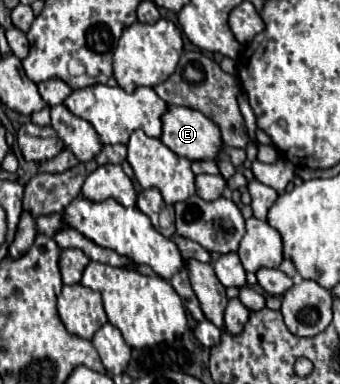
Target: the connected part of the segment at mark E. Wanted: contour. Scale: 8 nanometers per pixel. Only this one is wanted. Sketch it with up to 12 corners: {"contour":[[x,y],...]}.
{"contour":[[169,106],[161,142],[189,160],[217,160],[219,126]]}

